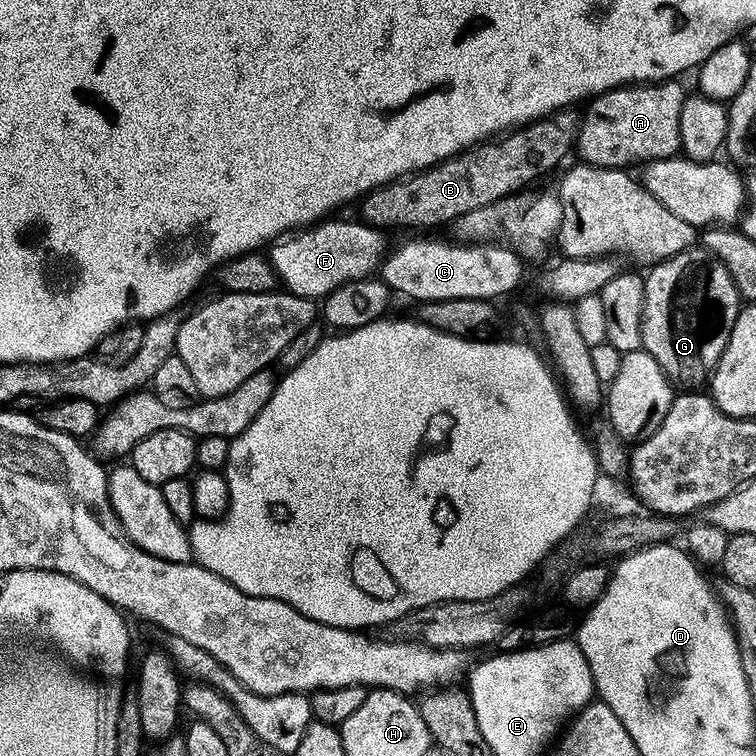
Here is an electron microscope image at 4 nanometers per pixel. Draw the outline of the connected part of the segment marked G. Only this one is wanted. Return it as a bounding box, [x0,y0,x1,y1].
[640,248,742,390]

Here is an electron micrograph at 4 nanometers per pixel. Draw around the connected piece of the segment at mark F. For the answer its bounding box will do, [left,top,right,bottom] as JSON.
[268,220,386,300]

